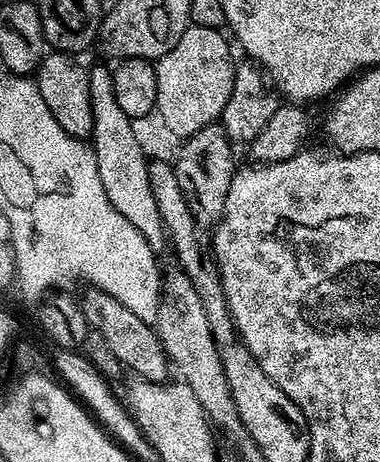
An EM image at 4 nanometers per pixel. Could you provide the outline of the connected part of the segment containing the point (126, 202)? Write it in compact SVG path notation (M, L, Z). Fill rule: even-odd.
M101 64L88 69L90 78L90 106L93 110L93 130L90 134L91 149L97 158L97 170L101 186L108 195L109 202L119 214L124 215L134 228L149 242L155 253L166 249L166 228L161 222L160 211L157 210L156 199L149 186L149 160L141 150L132 131L131 117L117 105L113 74L110 67Z

